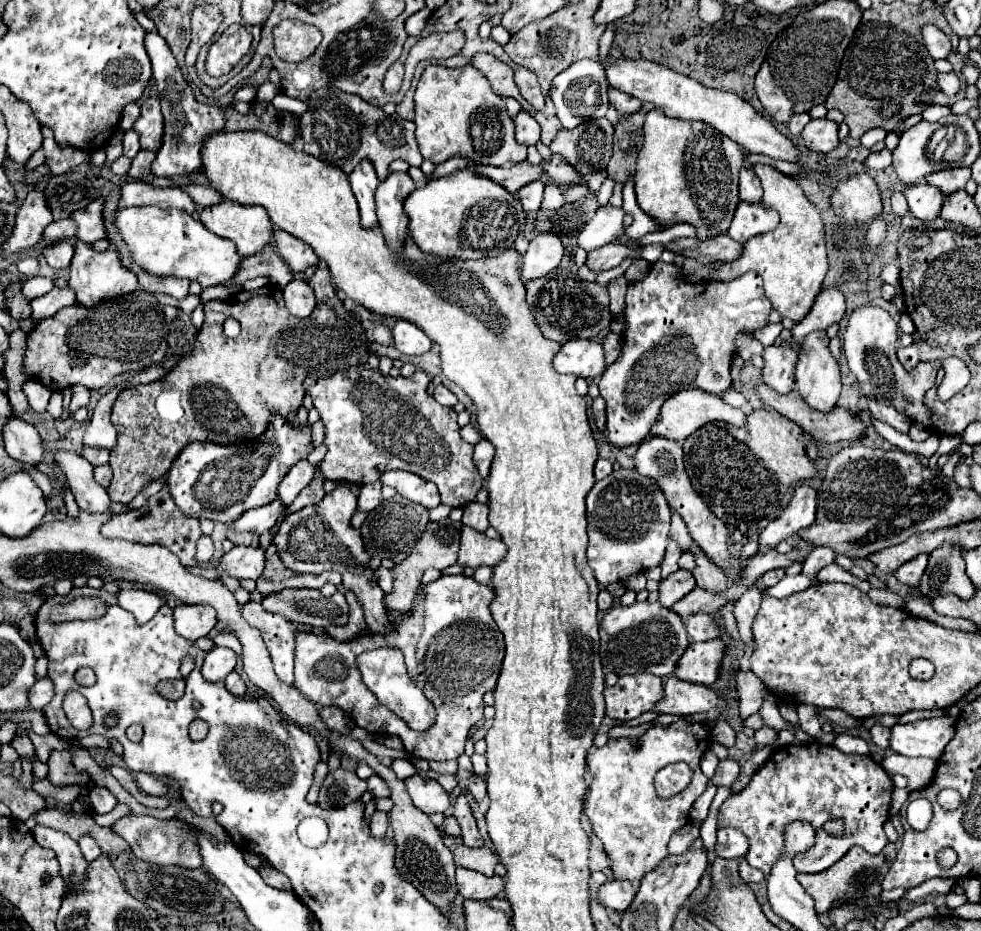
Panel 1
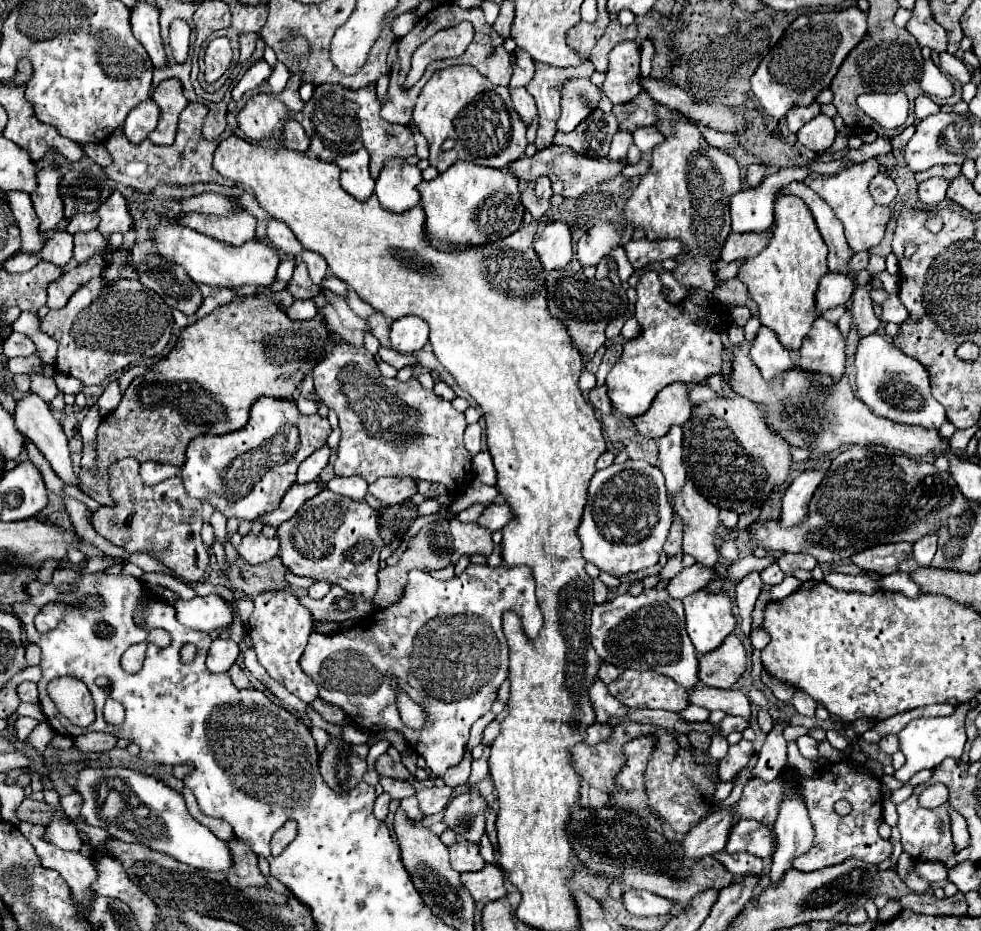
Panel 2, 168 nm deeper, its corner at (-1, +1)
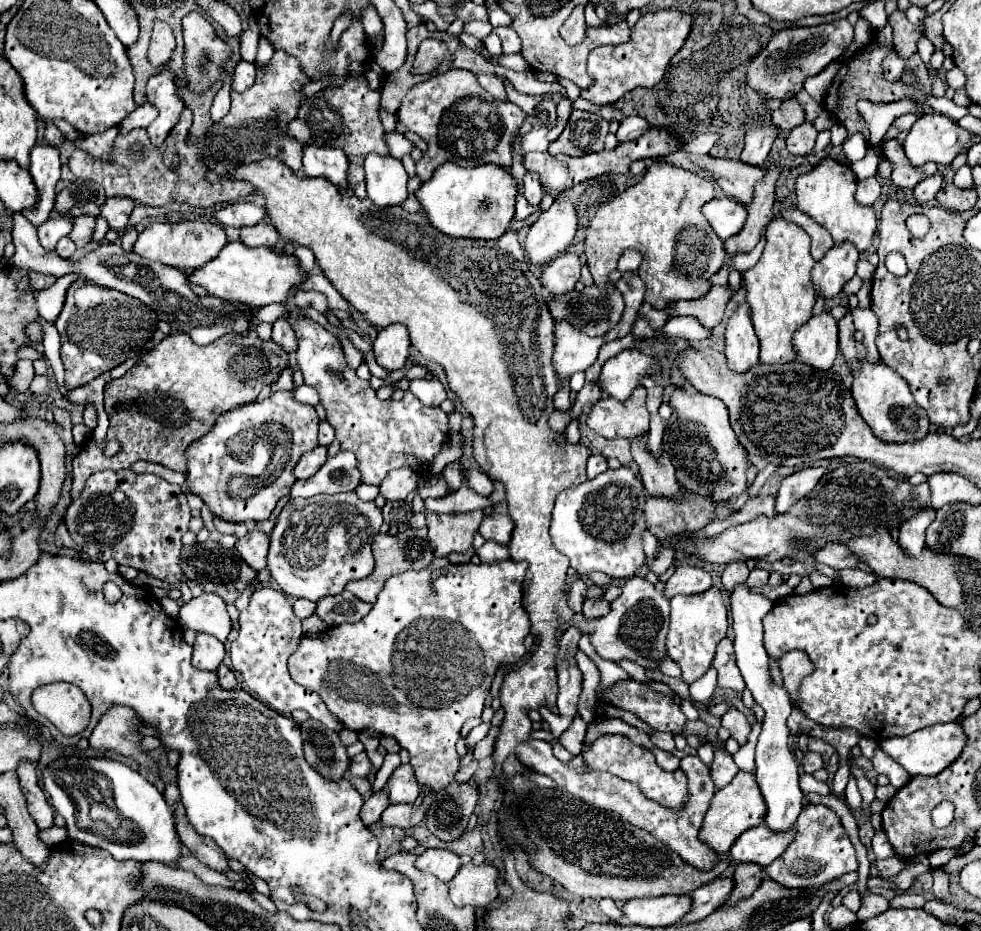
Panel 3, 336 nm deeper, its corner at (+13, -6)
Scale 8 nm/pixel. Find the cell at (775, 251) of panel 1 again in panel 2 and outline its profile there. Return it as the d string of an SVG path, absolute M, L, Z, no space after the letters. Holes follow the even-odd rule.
M780 196L776 206L776 228L768 248L758 256L746 260L738 278L748 286L750 298L758 304L760 322L776 332L780 344L786 350L798 350L802 338L818 318L814 306L820 278L828 272L826 254L828 248L816 228L816 222L808 206L796 196Z

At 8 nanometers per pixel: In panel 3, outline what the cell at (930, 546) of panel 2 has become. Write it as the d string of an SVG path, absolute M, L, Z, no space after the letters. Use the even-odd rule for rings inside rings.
M924 509L924 513L918 513L912 521L904 521L900 525L900 547L906 555L918 557L924 551L924 531L934 521L934 509Z

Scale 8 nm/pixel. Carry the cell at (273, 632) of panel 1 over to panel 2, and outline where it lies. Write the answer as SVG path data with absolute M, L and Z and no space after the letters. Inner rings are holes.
M288 590L262 592L254 598L254 612L248 622L250 622L252 650L256 652L256 658L266 668L266 672L306 704L318 698L316 682L310 680L310 676L306 676L298 664L308 644L308 636L314 630L314 618L310 610L306 610L298 602L298 598Z

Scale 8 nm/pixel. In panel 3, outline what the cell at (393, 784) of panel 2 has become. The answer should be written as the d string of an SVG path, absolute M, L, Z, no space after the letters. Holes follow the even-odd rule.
M410 765L396 767L384 789L388 791L390 805L396 805L396 803L412 805L416 801L416 797L420 795L420 785L416 783L414 771Z

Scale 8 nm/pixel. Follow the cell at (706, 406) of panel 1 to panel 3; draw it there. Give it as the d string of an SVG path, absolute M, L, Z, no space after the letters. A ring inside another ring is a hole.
M640 387L624 403L612 401L610 397L600 399L592 407L586 423L606 439L636 439L648 433L648 419L650 413L646 409L646 389Z

